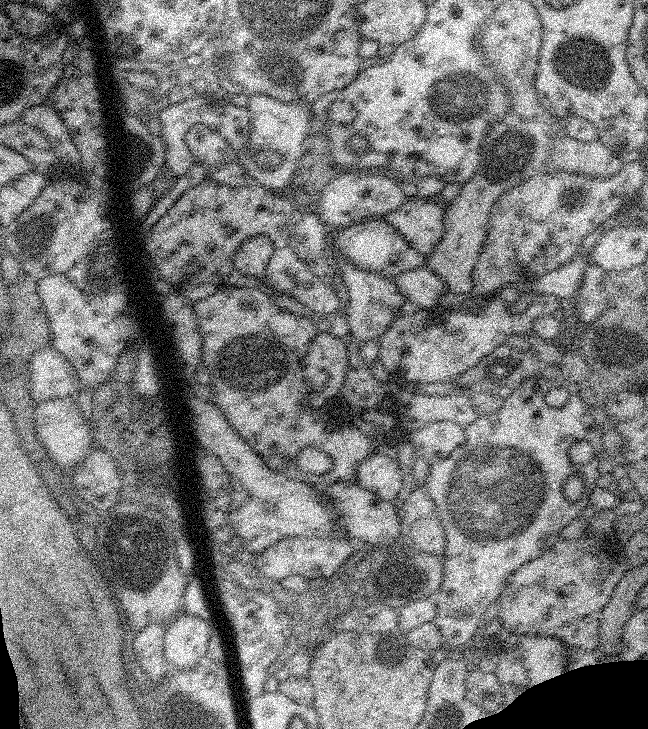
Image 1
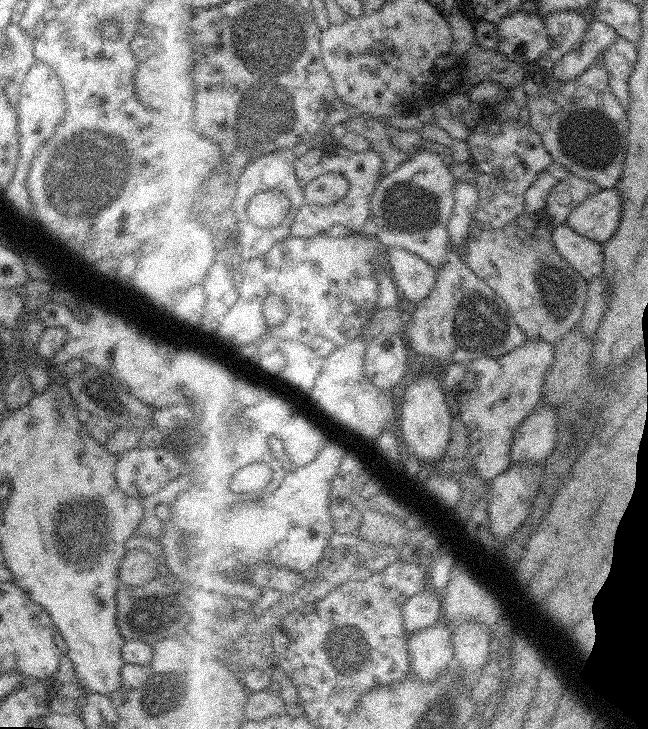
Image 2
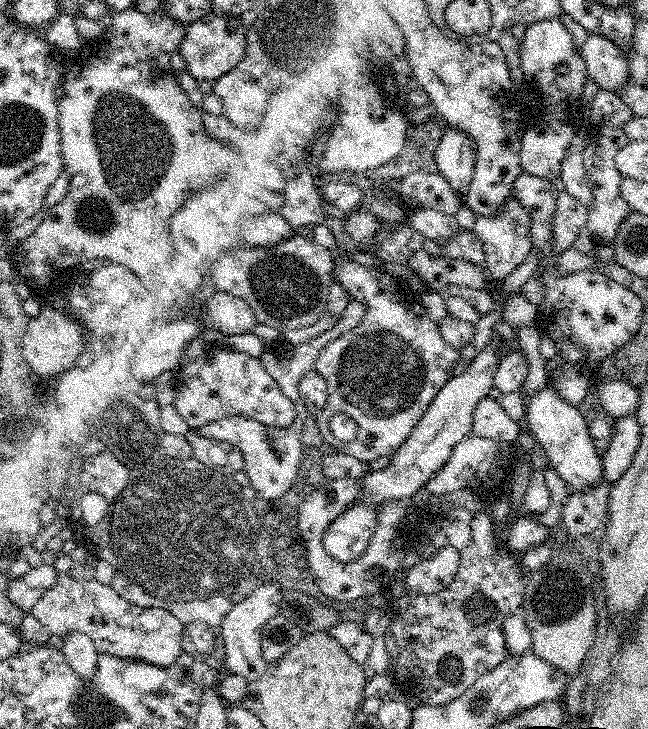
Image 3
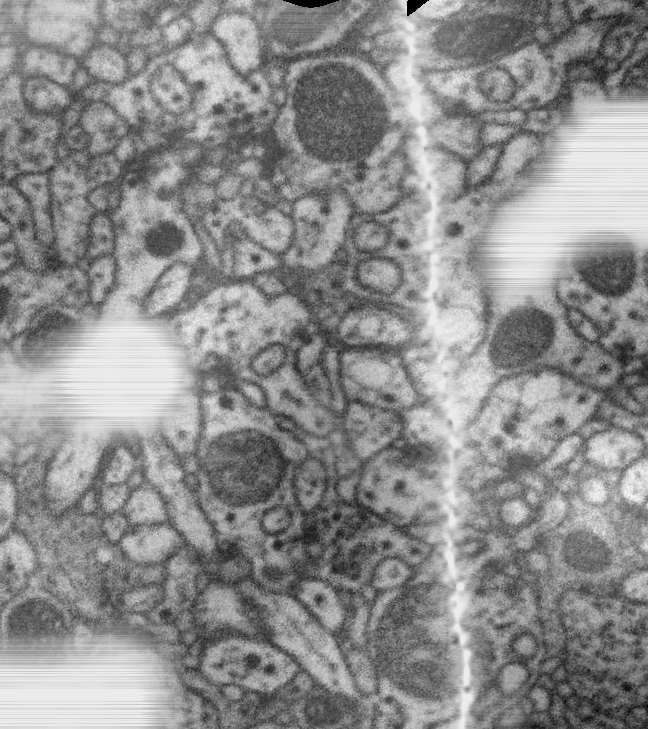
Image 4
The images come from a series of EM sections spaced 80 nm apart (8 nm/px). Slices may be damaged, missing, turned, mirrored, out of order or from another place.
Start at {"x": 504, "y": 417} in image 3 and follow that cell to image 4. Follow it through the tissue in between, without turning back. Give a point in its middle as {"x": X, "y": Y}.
{"x": 144, "y": 506}

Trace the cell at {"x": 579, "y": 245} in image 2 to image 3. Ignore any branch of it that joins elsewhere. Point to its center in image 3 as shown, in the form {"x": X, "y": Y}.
{"x": 645, "y": 199}

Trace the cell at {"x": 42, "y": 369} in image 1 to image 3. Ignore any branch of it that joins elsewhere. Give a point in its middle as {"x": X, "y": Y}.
{"x": 618, "y": 399}

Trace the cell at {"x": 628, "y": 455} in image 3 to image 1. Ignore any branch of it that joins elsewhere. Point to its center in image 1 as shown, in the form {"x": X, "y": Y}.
{"x": 68, "y": 440}

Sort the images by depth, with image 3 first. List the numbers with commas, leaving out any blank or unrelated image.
3, 4, 1, 2

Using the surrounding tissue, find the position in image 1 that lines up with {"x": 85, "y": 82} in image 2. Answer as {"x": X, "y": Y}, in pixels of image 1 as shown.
{"x": 474, "y": 19}

